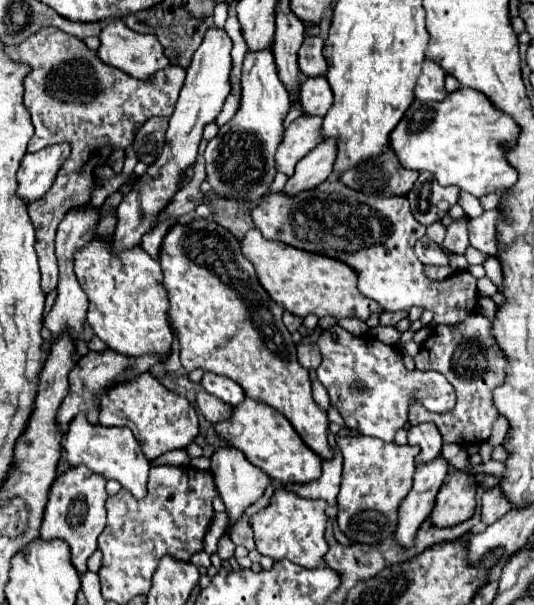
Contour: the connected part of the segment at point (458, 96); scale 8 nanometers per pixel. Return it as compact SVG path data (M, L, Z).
M458 88L442 102L414 100L390 134L390 148L406 170L430 172L442 186L458 186L480 198L514 186L518 174L504 156L504 142L518 138L516 122L496 110L488 98L472 88Z

